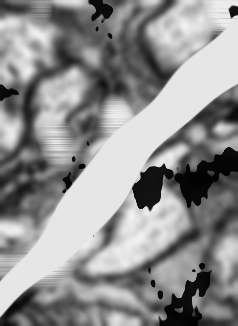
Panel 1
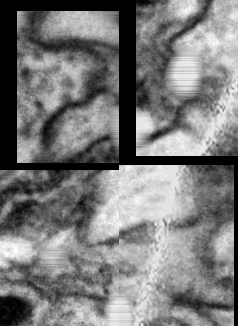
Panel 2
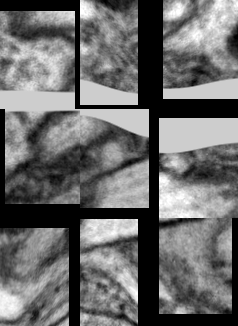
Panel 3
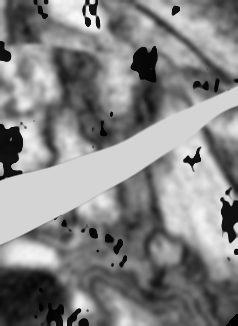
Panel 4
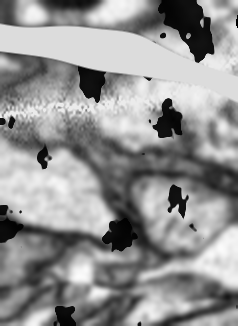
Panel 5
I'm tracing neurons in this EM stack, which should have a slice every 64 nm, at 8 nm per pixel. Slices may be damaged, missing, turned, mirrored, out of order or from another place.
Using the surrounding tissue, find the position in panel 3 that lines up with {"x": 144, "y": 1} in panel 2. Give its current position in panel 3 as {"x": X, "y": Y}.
{"x": 103, "y": 0}

